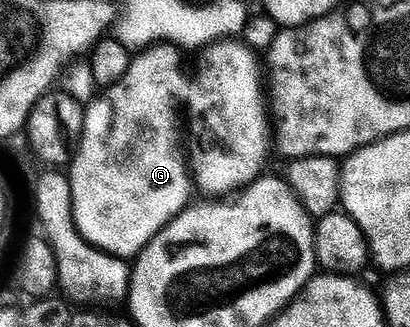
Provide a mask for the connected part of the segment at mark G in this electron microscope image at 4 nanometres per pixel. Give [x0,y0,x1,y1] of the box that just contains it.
[67,43,195,259]

